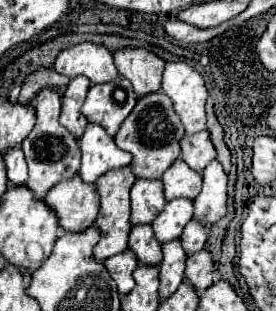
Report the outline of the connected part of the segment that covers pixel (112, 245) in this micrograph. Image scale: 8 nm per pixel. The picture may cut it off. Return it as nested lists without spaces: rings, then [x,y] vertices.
[[[125,166],[123,170],[113,170],[111,174],[103,174],[99,182],[95,182],[99,196],[101,196],[101,208],[99,216],[95,220],[95,226],[101,230],[101,240],[95,246],[95,258],[105,260],[109,256],[115,256],[127,248],[127,238],[131,232],[131,206],[129,206],[129,190],[135,182],[135,174],[131,166]]]

